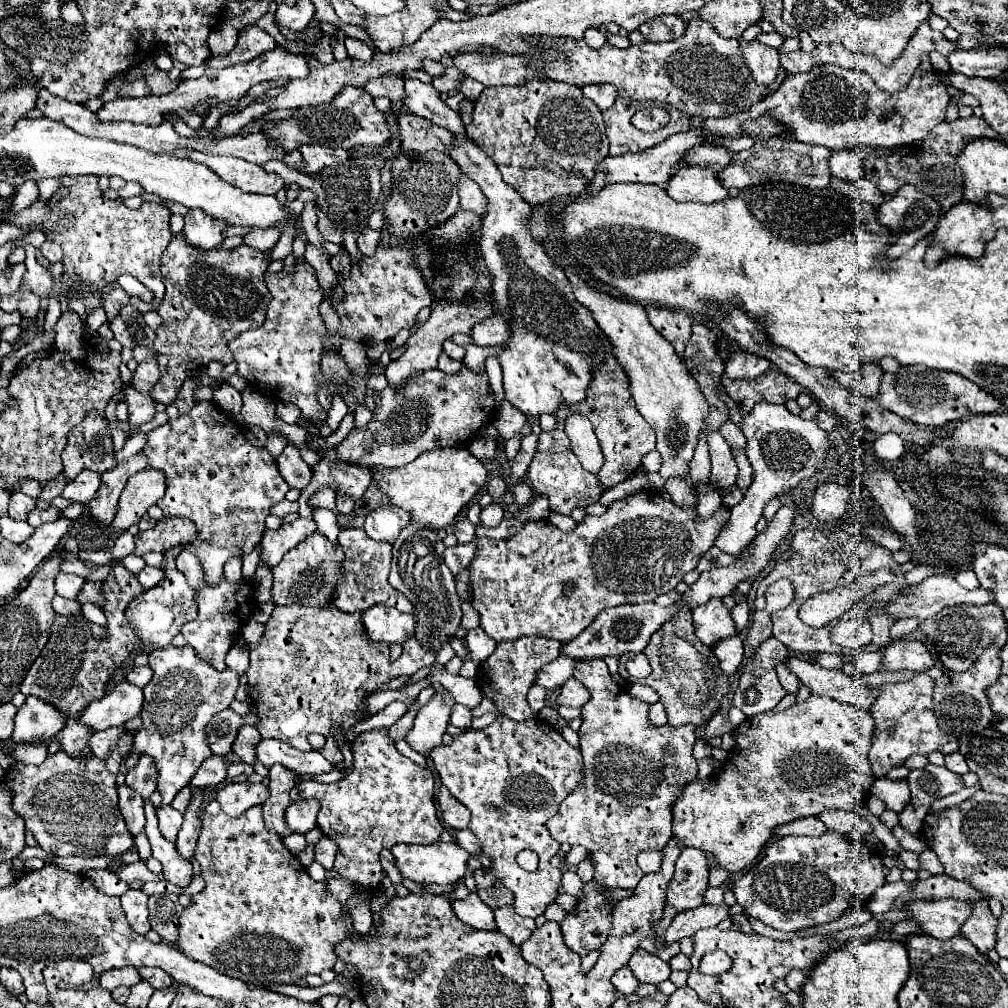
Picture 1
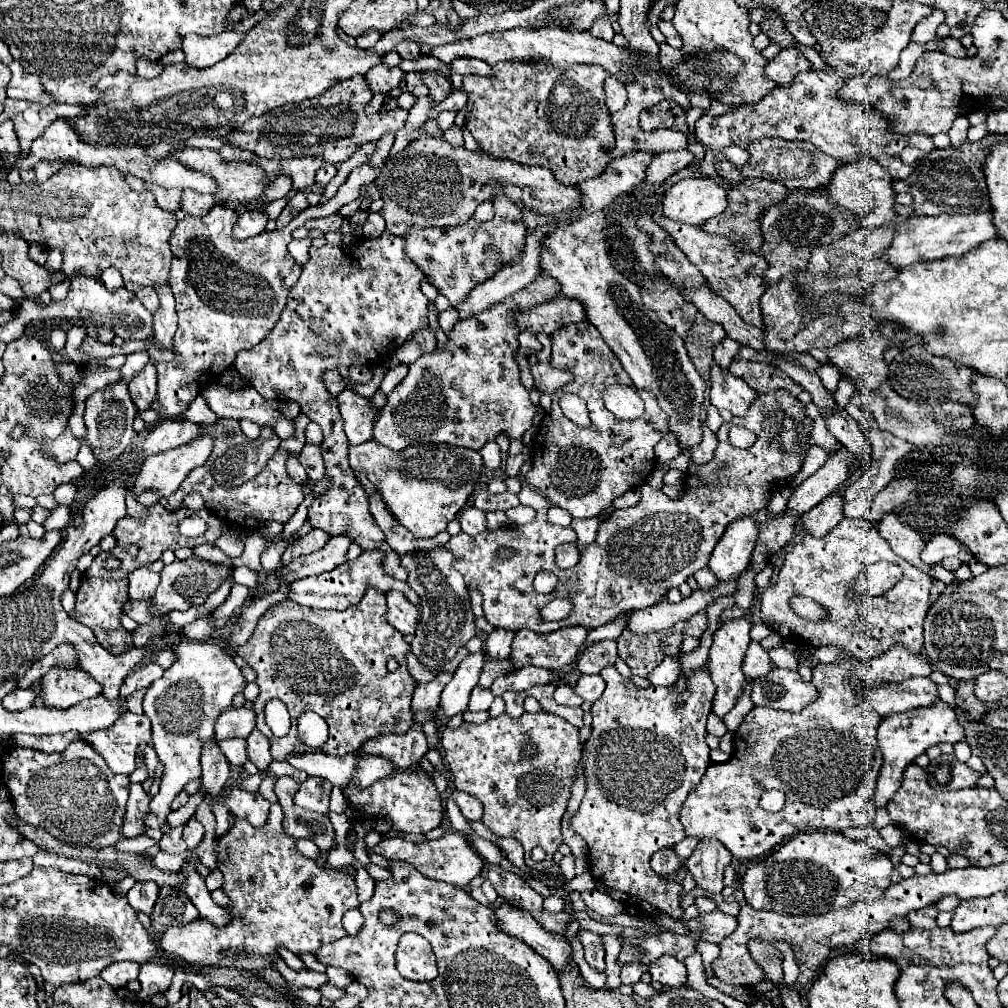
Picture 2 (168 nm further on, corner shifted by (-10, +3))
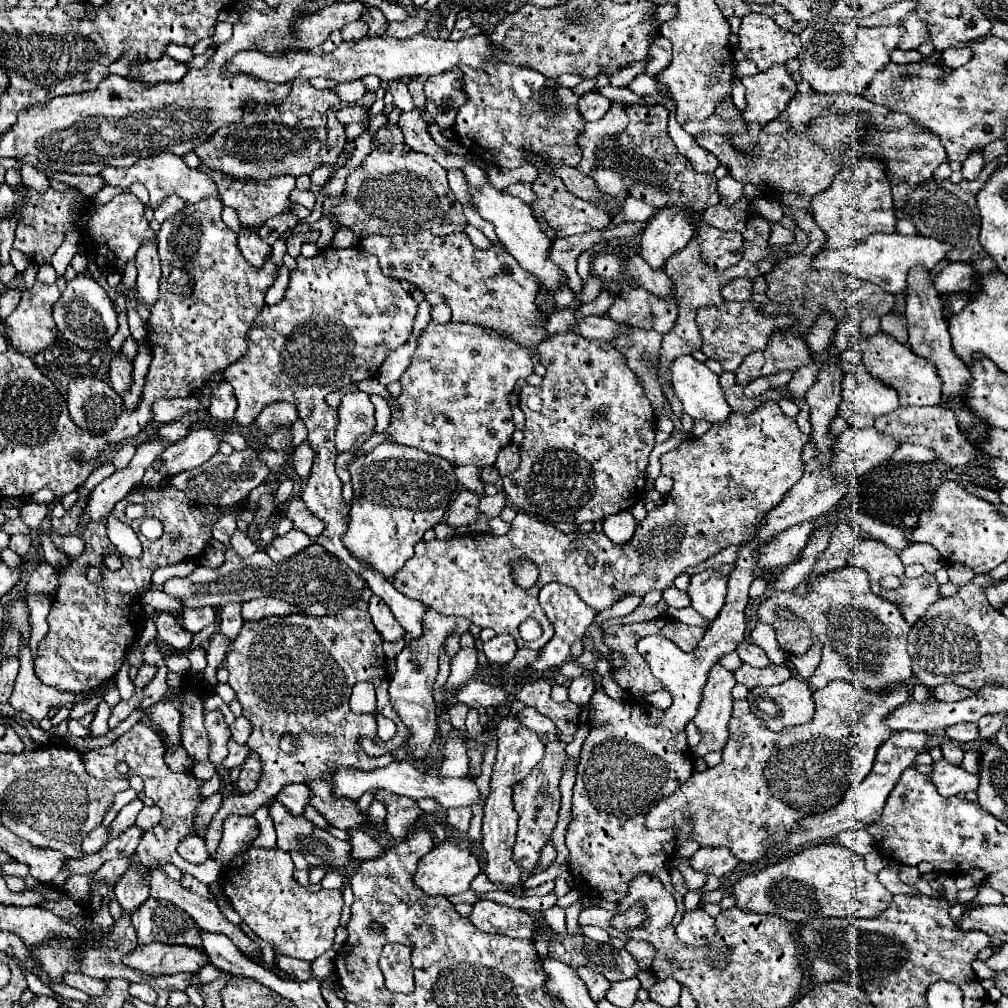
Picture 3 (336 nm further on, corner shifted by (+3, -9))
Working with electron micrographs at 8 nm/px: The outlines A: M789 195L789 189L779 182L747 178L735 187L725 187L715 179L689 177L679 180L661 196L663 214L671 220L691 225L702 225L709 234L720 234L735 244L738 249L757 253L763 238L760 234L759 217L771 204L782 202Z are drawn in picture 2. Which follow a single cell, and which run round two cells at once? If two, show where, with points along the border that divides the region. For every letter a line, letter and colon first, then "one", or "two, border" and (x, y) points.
A: two, border (730, 187), (726, 192), (727, 204), (725, 209), (707, 219), (702, 225)

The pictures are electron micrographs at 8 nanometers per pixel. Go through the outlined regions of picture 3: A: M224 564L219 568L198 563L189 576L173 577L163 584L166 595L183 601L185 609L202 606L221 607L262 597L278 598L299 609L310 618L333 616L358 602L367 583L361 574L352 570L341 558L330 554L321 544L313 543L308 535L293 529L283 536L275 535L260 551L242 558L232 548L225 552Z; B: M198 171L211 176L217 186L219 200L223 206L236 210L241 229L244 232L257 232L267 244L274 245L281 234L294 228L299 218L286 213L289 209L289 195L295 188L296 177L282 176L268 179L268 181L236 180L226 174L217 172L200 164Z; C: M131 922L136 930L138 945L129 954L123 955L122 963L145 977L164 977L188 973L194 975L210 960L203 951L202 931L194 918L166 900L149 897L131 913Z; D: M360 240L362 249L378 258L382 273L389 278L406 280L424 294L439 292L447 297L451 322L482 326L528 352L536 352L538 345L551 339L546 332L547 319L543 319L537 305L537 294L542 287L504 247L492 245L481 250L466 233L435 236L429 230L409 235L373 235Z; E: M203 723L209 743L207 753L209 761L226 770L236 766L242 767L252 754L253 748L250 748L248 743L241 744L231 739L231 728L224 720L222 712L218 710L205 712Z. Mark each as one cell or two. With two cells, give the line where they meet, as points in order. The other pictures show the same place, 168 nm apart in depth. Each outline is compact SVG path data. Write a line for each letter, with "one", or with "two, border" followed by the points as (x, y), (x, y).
A: two, border (312, 542), (297, 553), (277, 561), (260, 549)
B: two, border (285, 212), (274, 215), (256, 231)
C: two, border (138, 945), (152, 941), (162, 941), (164, 943), (192, 946), (203, 952)
D: one
E: two, border (230, 738), (226, 744), (228, 750), (223, 759), (222, 766)

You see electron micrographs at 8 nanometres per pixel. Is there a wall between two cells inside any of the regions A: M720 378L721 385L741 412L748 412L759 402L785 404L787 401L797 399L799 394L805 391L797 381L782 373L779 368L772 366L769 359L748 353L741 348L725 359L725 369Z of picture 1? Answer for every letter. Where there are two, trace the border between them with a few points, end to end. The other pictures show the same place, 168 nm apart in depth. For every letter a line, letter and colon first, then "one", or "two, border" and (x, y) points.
A: two, border (771, 366), (754, 377), (731, 378), (723, 373)

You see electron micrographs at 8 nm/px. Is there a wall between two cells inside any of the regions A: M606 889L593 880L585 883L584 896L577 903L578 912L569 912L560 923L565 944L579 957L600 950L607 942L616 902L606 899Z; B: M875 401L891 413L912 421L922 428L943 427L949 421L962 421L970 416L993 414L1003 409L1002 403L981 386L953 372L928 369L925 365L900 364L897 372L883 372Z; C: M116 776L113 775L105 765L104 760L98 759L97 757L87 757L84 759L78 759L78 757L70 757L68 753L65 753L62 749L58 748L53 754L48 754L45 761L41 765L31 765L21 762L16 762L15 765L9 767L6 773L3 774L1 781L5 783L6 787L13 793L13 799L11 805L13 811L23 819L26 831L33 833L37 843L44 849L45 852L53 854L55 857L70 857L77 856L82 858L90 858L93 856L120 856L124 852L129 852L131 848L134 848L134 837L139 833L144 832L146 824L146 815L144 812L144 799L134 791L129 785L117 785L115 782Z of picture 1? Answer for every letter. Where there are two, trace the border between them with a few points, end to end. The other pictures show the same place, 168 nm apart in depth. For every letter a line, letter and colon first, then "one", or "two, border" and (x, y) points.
A: one
B: one
C: two, border (118, 786), (118, 811), (124, 820), (126, 829), (133, 837)

